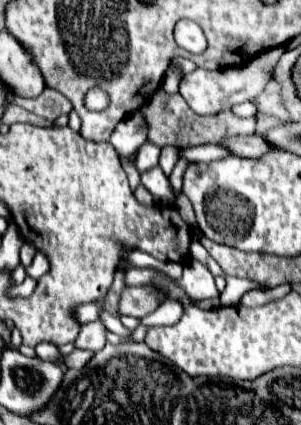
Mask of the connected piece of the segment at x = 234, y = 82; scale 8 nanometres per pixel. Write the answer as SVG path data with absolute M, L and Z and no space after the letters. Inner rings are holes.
M284 47L268 49L266 53L256 57L252 63L248 63L246 67L238 67L238 69L204 71L202 68L197 68L194 73L185 75L181 79L179 93L188 103L190 109L198 115L216 115L220 111L232 109L232 105L236 105L240 101L250 101L264 89L264 85L272 79L270 71L274 69L274 65L282 53L284 53Z

